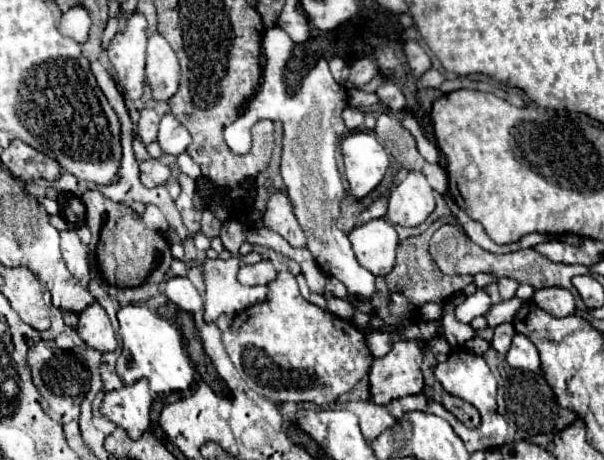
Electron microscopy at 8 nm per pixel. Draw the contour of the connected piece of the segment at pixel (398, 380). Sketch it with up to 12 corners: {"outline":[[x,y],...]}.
{"outline":[[395,339],[369,369],[377,405],[423,389],[421,343]]}

